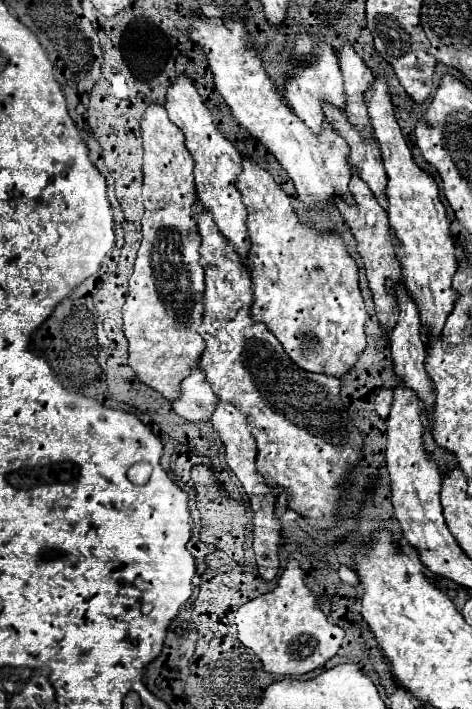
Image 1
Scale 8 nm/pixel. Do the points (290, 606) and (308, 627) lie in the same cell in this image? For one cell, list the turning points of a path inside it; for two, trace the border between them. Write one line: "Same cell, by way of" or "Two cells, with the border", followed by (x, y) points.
Same cell, by way of (293, 624)

